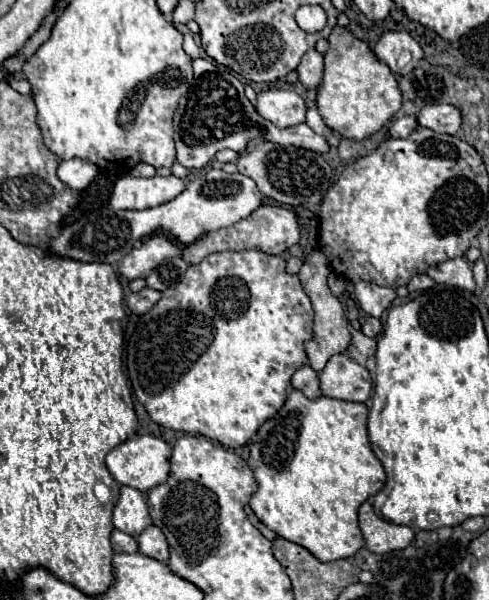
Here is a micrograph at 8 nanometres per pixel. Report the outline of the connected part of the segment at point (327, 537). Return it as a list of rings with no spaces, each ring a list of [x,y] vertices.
[[[291,390],[283,408],[259,428],[257,438],[251,442],[249,464],[259,484],[249,506],[277,536],[307,548],[319,562],[353,558],[363,548],[365,542],[359,530],[357,510],[385,484],[385,470],[369,444],[365,404],[341,402],[325,396],[311,402],[299,390]]]

